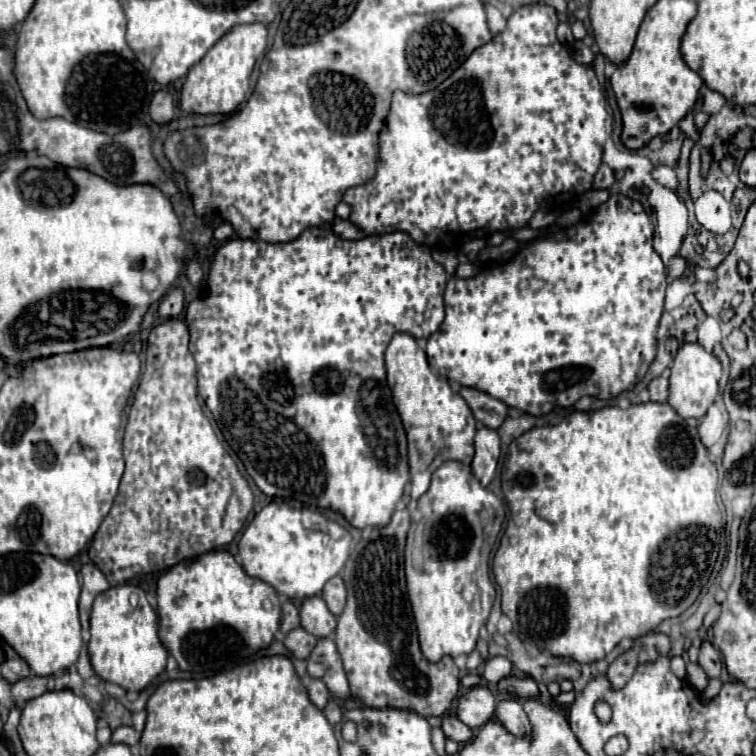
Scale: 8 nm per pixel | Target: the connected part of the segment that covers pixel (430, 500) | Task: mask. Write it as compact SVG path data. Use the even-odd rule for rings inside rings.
M445 461L433 473L427 493L419 497L417 507L411 511L411 529L405 547L405 577L421 651L429 661L437 661L443 655L457 657L475 649L479 629L485 625L495 601L495 587L489 579L489 555L504 518L501 481L496 479L490 487L481 487L473 477L471 467L459 461Z

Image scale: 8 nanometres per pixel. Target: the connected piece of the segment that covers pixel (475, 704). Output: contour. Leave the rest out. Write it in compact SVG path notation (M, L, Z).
M471 687L463 697L459 697L459 719L477 729L485 725L495 711L495 697L487 687Z

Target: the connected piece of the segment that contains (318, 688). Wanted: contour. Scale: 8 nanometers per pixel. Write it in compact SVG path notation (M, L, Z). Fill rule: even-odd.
M315 679L315 681L307 687L307 691L309 691L309 699L311 699L319 709L323 709L323 707L327 705L329 697L331 697L329 689L325 687L325 683L321 683L321 679Z

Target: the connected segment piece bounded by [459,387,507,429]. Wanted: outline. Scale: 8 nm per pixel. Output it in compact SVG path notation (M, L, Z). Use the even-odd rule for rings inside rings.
M461 387L459 395L469 403L469 409L473 411L473 417L483 423L489 429L497 429L505 417L507 417L507 405L499 399L489 397L483 391L471 389L471 387Z

